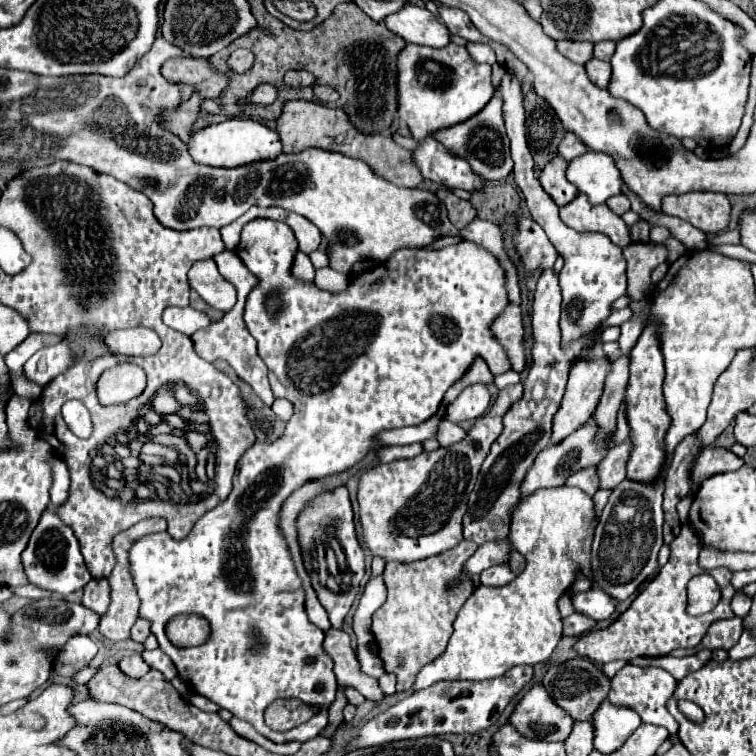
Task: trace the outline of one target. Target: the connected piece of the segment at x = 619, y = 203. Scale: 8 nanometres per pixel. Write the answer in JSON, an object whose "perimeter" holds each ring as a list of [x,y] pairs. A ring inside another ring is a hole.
{"perimeter":[[[622,194],[622,196],[616,196],[616,198],[610,198],[608,202],[606,202],[618,216],[622,216],[624,212],[628,212],[630,210],[630,200]]]}

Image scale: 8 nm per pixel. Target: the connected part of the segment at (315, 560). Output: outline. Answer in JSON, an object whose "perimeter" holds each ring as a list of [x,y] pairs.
{"perimeter":[[[336,488],[320,496],[312,508],[304,510],[298,520],[300,548],[304,554],[304,566],[312,578],[312,586],[318,600],[326,608],[332,628],[340,628],[356,594],[360,592],[360,582],[364,578],[364,548],[356,538],[354,512],[348,498],[348,490]]]}

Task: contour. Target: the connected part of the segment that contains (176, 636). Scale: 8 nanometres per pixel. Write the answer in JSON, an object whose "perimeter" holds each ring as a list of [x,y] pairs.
{"perimeter":[[[180,614],[166,624],[166,634],[174,646],[188,648],[188,646],[200,646],[208,638],[206,628],[208,626],[204,622],[204,616]]]}

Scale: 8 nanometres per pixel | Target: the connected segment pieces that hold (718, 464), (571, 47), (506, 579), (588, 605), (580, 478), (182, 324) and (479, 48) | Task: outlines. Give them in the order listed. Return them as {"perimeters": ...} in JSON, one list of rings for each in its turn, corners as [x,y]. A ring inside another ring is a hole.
{"perimeters":[[[[704,446],[692,468],[692,482],[700,486],[706,478],[720,474],[720,472],[728,472],[730,468],[740,468],[742,464],[744,460],[726,448]]],[[[558,42],[558,50],[576,64],[586,64],[594,58],[592,42]]],[[[494,566],[480,574],[481,584],[485,586],[506,586],[516,578],[508,566]]],[[[590,588],[588,592],[580,592],[572,598],[576,612],[584,612],[594,620],[606,620],[616,610],[616,600],[600,588]]],[[[584,468],[576,474],[572,474],[572,478],[568,478],[566,486],[578,486],[582,488],[588,496],[594,496],[598,486],[600,486],[600,480],[598,480],[598,472],[596,468]]],[[[168,308],[164,310],[164,322],[186,336],[192,336],[196,330],[206,328],[210,324],[210,318],[192,308]]],[[[468,44],[468,52],[472,54],[472,58],[476,58],[476,62],[486,62],[486,64],[494,64],[496,62],[496,54],[488,44]]]]}

